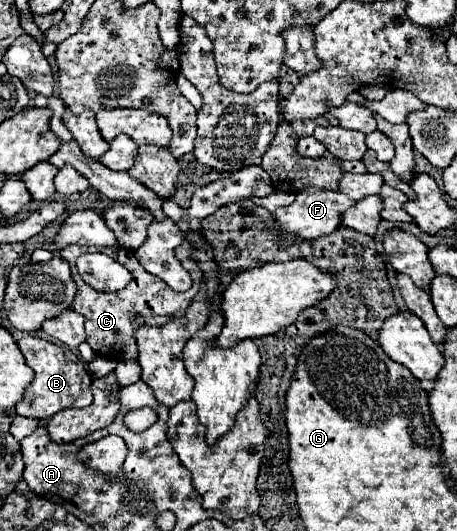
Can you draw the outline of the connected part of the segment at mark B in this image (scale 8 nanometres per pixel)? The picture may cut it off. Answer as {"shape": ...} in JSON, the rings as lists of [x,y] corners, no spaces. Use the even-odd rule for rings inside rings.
{"shape":[[[38,335],[22,337],[18,341],[18,347],[24,353],[26,363],[36,373],[34,381],[24,391],[22,401],[16,403],[18,415],[32,417],[32,419],[48,419],[66,407],[88,407],[92,403],[92,391],[90,391],[92,377],[90,377],[86,365],[70,349],[50,343]]]}

